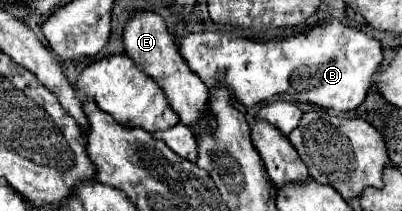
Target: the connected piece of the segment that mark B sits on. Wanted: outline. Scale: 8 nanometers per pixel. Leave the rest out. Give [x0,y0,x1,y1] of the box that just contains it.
[180,21,384,113]

